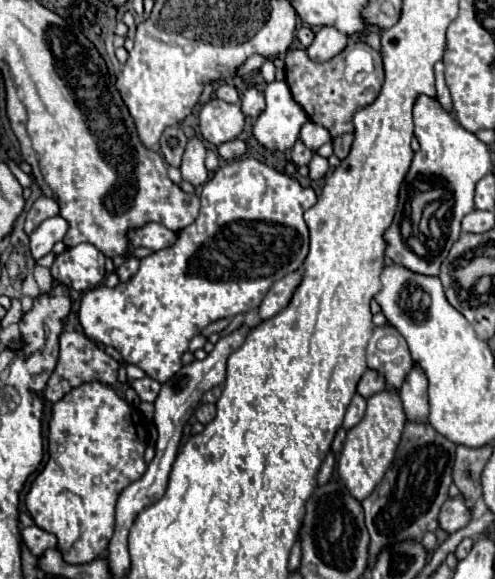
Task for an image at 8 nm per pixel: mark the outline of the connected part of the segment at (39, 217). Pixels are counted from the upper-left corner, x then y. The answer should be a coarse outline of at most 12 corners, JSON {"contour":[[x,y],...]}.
{"contour":[[40,196],[32,204],[26,234],[32,234],[40,222],[58,214],[58,202]]}

